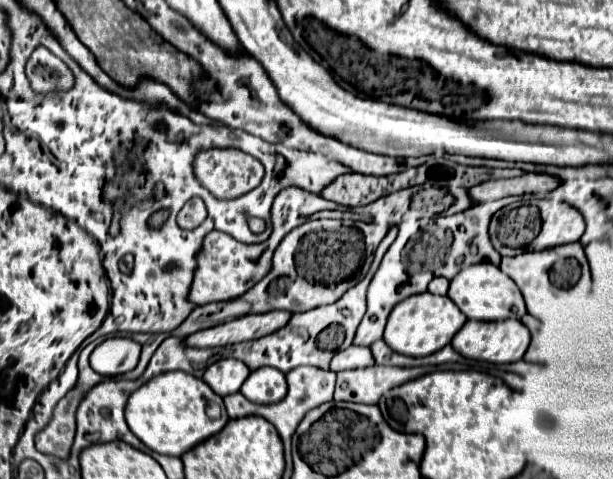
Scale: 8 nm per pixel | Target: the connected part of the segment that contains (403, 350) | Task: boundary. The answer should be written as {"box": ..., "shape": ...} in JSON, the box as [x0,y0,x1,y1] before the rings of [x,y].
{"box":[383,292,467,356],"shape":[[[423,292],[423,294],[415,294],[411,298],[405,298],[391,310],[391,314],[387,318],[383,340],[389,344],[391,350],[395,350],[399,354],[429,356],[437,350],[441,350],[443,346],[447,346],[465,322],[467,322],[467,318],[459,312],[459,308],[447,296],[435,296],[431,292]]]}

